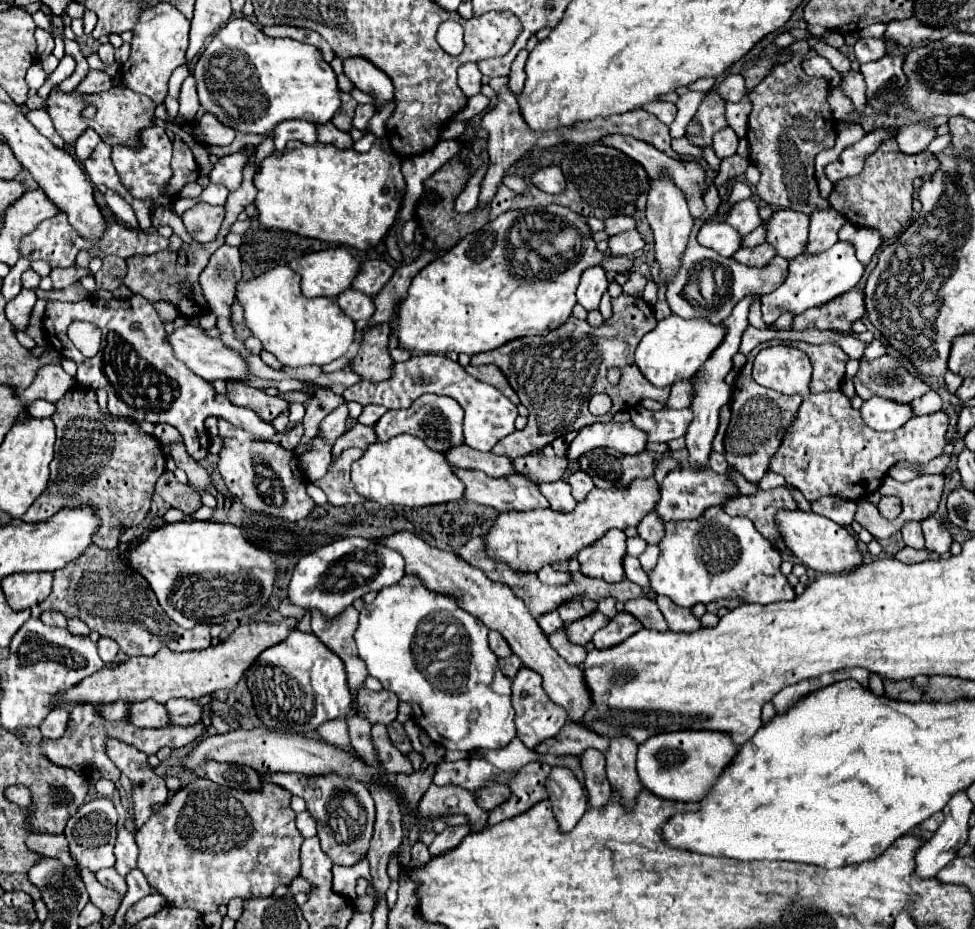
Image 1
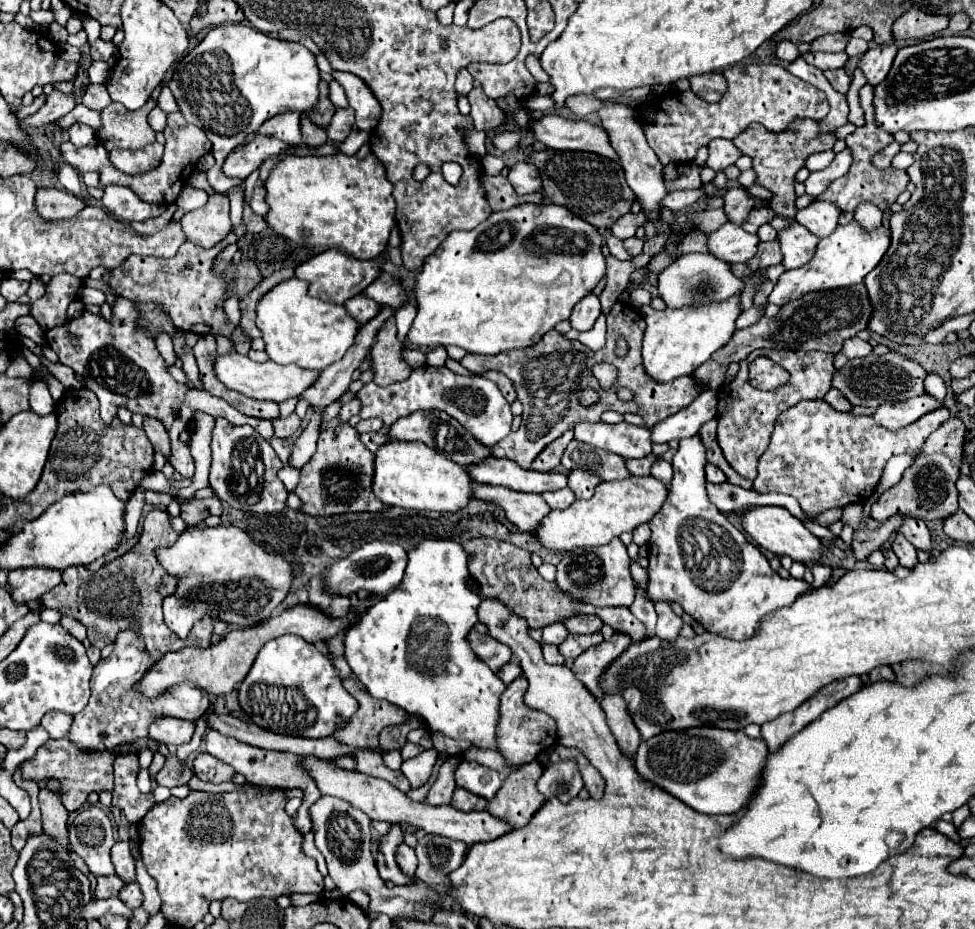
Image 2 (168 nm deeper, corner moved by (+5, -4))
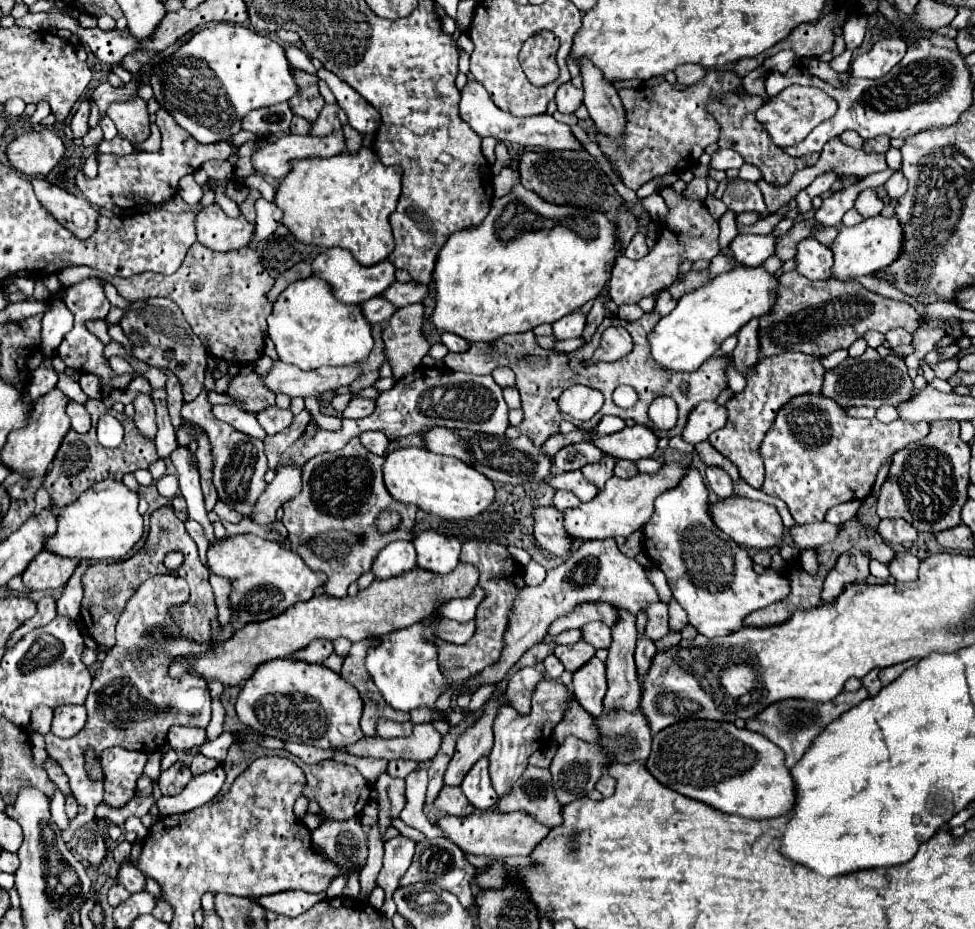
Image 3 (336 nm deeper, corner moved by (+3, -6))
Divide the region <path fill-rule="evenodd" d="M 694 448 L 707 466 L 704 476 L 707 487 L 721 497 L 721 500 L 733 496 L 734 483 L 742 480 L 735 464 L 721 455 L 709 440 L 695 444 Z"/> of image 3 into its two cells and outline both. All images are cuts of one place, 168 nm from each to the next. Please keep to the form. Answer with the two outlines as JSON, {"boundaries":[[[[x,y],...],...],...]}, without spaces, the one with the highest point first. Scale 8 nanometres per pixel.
{"boundaries":[[[[709,440],[695,444],[694,448],[697,455],[701,457],[706,466],[724,469],[725,472],[730,475],[731,480],[734,481],[734,483],[738,483],[742,480],[741,474],[737,470],[737,467],[735,467],[735,464],[731,463],[724,455],[721,455],[721,453],[711,445]]],[[[707,466],[705,471],[704,481],[707,487],[716,493],[721,500],[728,499],[734,495],[734,481],[731,480],[730,475],[720,467]]]]}

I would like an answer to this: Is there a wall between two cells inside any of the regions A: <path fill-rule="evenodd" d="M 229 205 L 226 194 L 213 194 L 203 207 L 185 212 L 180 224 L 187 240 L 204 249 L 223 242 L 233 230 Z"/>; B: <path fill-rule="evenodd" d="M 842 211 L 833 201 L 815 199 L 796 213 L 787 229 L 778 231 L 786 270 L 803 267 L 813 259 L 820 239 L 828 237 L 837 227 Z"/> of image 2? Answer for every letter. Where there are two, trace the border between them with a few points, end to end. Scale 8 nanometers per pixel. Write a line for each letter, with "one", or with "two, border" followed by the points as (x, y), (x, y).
A: one
B: two, border (793, 220), (802, 224), (819, 240)

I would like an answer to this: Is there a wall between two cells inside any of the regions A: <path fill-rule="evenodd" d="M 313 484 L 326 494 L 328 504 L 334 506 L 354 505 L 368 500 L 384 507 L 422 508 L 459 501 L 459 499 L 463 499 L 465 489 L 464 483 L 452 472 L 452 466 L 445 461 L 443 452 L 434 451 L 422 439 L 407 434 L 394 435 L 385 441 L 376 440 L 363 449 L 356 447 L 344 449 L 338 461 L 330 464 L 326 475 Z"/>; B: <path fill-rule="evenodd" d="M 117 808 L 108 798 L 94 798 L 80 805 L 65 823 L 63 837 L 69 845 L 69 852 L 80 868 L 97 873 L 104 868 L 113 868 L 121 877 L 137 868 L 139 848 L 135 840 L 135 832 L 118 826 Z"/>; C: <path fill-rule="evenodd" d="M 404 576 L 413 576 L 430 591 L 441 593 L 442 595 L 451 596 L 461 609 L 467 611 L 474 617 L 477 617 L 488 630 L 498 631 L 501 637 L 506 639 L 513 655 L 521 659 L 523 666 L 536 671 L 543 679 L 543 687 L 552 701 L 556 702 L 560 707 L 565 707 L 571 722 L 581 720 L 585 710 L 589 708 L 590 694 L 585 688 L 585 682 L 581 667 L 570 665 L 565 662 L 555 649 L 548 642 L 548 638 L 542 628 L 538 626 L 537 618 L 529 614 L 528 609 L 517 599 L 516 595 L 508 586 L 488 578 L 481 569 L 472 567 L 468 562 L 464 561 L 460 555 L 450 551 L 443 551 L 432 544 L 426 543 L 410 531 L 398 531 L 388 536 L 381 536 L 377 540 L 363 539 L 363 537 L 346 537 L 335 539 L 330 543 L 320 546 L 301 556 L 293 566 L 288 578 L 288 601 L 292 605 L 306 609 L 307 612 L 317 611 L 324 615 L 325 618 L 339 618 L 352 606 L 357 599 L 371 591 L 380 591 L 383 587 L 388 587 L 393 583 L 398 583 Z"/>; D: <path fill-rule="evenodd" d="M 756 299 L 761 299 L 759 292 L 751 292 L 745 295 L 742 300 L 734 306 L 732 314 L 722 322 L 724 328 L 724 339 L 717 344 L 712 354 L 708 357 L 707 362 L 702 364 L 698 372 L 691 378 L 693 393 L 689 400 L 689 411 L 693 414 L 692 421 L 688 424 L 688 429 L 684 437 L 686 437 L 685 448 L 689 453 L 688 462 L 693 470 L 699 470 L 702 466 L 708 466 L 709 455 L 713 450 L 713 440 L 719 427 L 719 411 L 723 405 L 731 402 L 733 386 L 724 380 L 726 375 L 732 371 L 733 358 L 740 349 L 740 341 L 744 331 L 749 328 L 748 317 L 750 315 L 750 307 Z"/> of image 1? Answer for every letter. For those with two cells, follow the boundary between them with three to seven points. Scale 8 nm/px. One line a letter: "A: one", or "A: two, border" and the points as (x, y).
A: two, border (363, 449), (362, 454), (350, 464), (350, 481), (353, 489), (365, 499)
B: two, border (118, 826), (112, 849), (114, 855), (113, 867)
C: two, border (376, 541), (388, 549), (395, 550), (401, 556), (405, 575)
D: one

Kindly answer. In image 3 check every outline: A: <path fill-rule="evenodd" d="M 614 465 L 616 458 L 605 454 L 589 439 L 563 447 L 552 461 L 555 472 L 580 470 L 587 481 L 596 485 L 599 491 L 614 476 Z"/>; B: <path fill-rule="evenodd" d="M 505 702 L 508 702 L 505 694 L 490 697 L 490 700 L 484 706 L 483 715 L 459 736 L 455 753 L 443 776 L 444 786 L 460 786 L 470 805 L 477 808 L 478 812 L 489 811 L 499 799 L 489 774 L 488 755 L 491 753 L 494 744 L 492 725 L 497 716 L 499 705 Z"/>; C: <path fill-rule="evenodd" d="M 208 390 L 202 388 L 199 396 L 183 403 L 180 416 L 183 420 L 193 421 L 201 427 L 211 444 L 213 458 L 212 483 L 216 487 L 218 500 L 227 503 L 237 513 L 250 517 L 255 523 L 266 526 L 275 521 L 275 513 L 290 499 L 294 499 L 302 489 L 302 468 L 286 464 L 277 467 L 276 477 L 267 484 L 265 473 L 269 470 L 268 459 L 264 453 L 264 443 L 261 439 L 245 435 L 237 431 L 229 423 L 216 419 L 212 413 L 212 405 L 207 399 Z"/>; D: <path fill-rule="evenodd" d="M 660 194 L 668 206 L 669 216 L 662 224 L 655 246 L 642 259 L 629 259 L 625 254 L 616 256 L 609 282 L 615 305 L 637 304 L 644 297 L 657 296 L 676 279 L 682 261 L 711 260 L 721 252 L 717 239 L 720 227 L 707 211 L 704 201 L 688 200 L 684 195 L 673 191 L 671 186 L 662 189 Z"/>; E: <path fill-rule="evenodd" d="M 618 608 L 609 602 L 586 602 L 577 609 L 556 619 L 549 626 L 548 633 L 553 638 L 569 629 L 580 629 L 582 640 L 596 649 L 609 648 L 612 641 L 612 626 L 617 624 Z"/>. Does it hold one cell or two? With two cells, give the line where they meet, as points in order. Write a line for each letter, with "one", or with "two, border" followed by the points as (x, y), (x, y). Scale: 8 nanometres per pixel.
A: two, border (608, 456), (600, 461), (585, 464), (579, 469)
B: two, border (487, 757), (483, 756), (464, 775), (460, 785)
C: two, border (268, 484), (253, 505), (250, 516)
D: one
E: two, border (579, 628), (592, 621), (604, 622), (611, 628)

